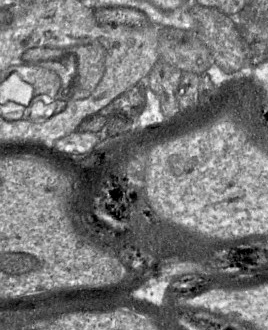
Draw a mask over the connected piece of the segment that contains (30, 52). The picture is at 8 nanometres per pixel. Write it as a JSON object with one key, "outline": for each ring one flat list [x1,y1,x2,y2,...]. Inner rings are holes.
{"outline":[[92,45,72,46,69,48,31,48,26,50,22,59,34,65,41,65,45,69,55,72,62,86,59,90,58,100,49,100,53,108,53,114,57,114,63,110,63,105,72,97,75,92,75,81,79,98,87,98,96,88,105,72,104,53,99,47],[52,59,52,63,44,62]]}

